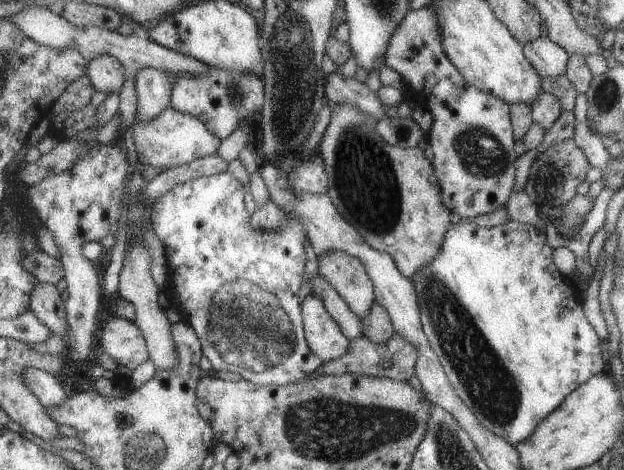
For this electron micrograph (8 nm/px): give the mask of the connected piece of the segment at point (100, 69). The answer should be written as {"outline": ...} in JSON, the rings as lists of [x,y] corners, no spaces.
{"outline":[[[99,55],[87,61],[86,76],[93,88],[107,94],[118,94],[125,82],[125,72],[117,58],[111,55]]]}

